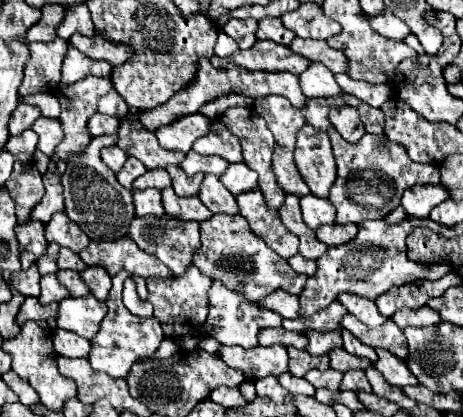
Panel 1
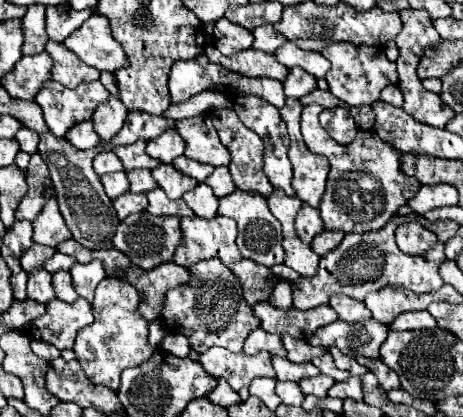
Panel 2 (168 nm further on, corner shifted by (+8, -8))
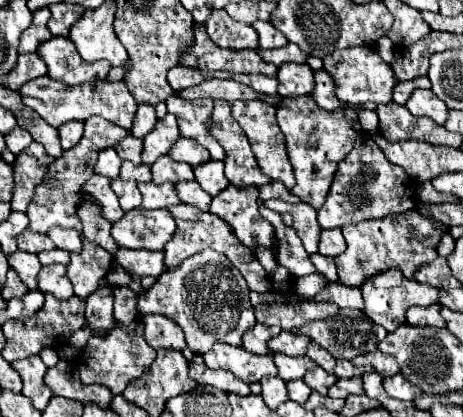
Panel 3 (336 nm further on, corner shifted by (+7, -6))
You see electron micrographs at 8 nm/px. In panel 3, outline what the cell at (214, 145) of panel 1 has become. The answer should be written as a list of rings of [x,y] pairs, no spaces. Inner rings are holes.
[[[169,96],[167,98],[167,110],[177,116],[181,136],[191,138],[199,144],[203,144],[213,160],[223,160],[223,148],[221,144],[205,130],[205,122],[213,110],[213,100],[211,98],[201,98],[201,100],[183,100],[179,96]]]

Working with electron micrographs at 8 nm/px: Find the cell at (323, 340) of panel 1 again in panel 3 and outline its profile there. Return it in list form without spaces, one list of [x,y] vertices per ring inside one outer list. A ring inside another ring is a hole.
[[[285,330],[267,342],[267,348],[271,352],[283,352],[289,356],[305,354],[307,346],[309,346],[309,338],[305,338],[303,334],[293,334],[293,332],[285,332]]]

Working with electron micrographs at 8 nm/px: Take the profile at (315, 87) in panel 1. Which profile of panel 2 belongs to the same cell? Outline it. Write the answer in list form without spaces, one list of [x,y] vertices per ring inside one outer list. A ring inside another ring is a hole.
[[[290,68],[288,78],[284,80],[284,94],[288,98],[302,98],[310,92],[314,92],[316,86],[316,78],[310,76],[308,72],[304,72],[302,68]]]

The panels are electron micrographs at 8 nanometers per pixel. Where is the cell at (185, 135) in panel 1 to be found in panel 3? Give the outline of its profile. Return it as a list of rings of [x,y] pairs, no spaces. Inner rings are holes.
[[[167,114],[163,120],[157,120],[155,128],[143,138],[143,162],[151,166],[159,156],[169,152],[169,146],[173,146],[175,138],[179,138],[177,120],[173,114]]]

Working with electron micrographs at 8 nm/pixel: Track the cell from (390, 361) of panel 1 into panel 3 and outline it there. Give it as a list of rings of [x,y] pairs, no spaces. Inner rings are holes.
[[[373,350],[367,354],[361,354],[357,358],[351,360],[355,366],[373,366],[381,376],[383,374],[397,374],[399,372],[399,364],[391,354],[383,354],[381,350]]]

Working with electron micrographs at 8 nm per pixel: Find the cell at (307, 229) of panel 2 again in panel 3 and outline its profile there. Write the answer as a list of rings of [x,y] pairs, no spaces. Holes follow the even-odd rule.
[[[269,200],[265,202],[265,206],[269,210],[275,210],[279,214],[289,212],[293,216],[293,224],[291,228],[297,232],[297,236],[301,238],[305,250],[309,254],[317,252],[319,246],[319,234],[321,234],[321,226],[317,222],[317,210],[313,210],[309,204],[299,202],[299,204],[285,204],[281,200]]]

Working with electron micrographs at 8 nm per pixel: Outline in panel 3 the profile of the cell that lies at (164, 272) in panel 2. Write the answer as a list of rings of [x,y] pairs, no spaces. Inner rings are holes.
[[[119,246],[115,256],[117,264],[131,276],[143,278],[143,276],[161,276],[165,272],[163,268],[163,252],[153,250],[129,250],[125,246]]]

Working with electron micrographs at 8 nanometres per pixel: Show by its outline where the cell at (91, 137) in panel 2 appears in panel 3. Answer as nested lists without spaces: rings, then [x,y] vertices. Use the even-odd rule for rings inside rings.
[[[69,122],[69,124],[65,124],[65,126],[59,126],[57,132],[59,132],[61,148],[63,148],[63,150],[73,148],[73,146],[81,140],[81,130],[83,130],[83,124],[81,124],[81,122]]]

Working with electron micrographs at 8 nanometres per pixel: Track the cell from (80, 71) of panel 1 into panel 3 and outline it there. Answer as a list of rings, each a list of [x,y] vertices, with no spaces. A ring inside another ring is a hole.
[[[51,38],[37,48],[39,58],[47,64],[47,74],[69,86],[91,80],[105,80],[109,62],[85,62],[69,38]]]

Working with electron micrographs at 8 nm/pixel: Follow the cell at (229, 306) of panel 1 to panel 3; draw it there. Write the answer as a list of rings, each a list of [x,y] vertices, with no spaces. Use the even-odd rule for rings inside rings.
[[[203,250],[187,258],[177,270],[165,272],[137,300],[139,314],[165,314],[185,332],[185,342],[193,352],[209,352],[215,342],[241,346],[241,336],[255,324],[249,302],[249,288],[241,272],[219,252]]]

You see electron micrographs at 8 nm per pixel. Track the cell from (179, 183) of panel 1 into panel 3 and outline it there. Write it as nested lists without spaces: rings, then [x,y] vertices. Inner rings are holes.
[[[169,156],[157,158],[157,162],[151,166],[153,182],[163,184],[163,182],[181,182],[181,180],[193,180],[193,168],[185,162],[175,162]]]

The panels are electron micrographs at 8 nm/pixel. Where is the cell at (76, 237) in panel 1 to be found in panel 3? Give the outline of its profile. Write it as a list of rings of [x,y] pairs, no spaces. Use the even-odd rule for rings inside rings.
[[[89,118],[89,122],[85,122],[85,132],[83,132],[83,138],[79,140],[79,144],[73,146],[71,150],[65,150],[59,158],[55,158],[51,162],[43,182],[35,188],[33,202],[27,208],[27,216],[31,220],[29,228],[35,232],[41,232],[41,234],[47,234],[47,230],[51,226],[81,230],[81,222],[77,216],[81,186],[91,178],[99,150],[113,148],[125,136],[127,136],[127,132],[121,130],[121,126],[113,126],[113,122],[105,122],[103,118]]]

